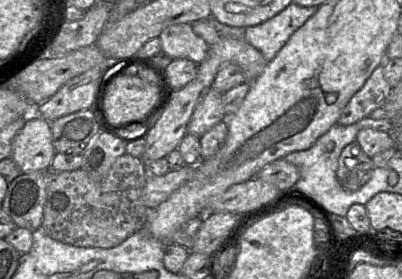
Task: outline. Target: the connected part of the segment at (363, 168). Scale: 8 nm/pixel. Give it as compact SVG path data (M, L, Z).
M354 141L341 152L336 176L344 190L354 192L370 179L374 168L373 159Z

